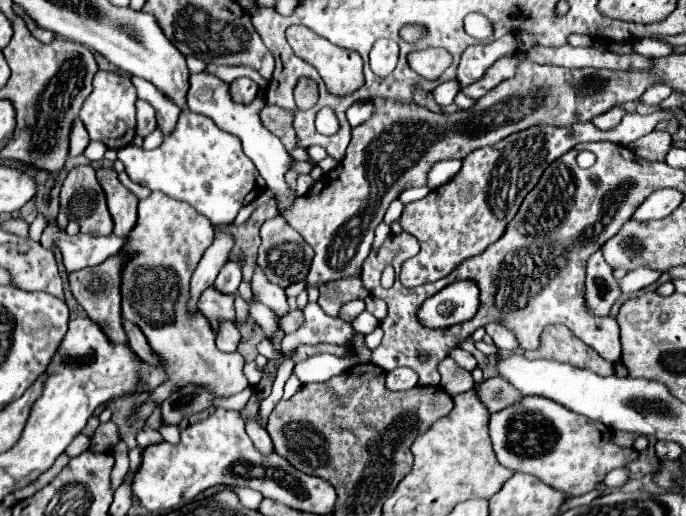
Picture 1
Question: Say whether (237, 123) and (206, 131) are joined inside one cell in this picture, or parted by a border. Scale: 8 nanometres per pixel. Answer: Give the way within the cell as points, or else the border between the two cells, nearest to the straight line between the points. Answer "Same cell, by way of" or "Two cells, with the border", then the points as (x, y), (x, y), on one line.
Two cells, with the border (189, 111), (207, 116), (224, 132), (237, 136), (242, 143), (244, 154), (250, 158), (258, 172), (262, 175), (262, 178), (266, 181), (267, 189)

